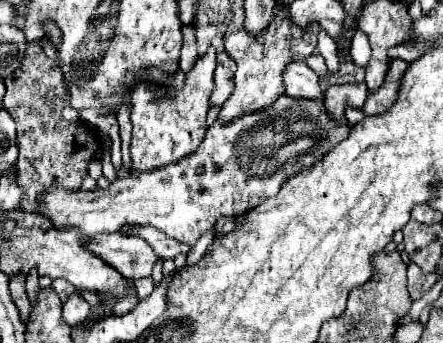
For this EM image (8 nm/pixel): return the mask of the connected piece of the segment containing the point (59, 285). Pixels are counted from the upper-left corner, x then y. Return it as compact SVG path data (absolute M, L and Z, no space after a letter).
M54 280L54 282L52 282L52 288L54 288L54 292L58 294L58 298L60 298L62 302L66 302L68 296L76 290L76 288L70 286L70 282L66 282L66 280Z

